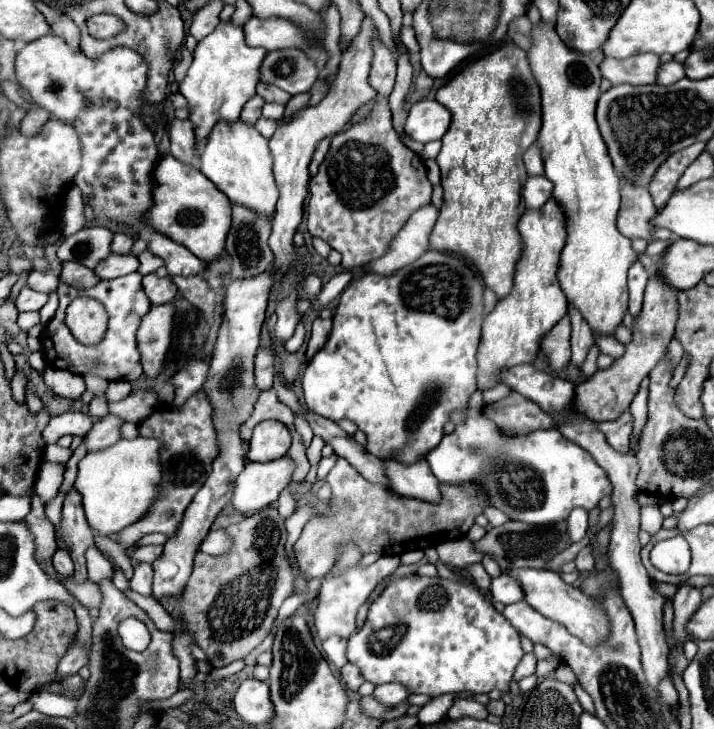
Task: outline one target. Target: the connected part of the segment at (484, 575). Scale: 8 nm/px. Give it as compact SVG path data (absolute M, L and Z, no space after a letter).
M472 564L470 568L466 568L466 574L470 574L470 578L478 584L478 588L482 588L482 590L488 590L488 586L490 586L490 576L488 576L488 572L484 570L484 566L482 564Z

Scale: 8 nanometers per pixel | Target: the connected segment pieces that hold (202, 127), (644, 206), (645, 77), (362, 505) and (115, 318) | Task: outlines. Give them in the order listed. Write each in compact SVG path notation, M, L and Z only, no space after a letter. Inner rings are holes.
M232 20L220 22L212 34L198 42L194 50L194 62L186 72L184 82L180 84L180 94L190 104L190 120L196 128L198 144L204 144L212 126L218 120L236 120L244 102L256 94L256 84L260 82L260 62L264 60L266 50L250 48L244 42L242 26Z
M622 182L622 206L618 212L616 226L628 238L644 238L650 242L650 218L656 214L652 196L642 186L632 186L632 182Z
M636 54L626 60L604 58L600 64L600 72L612 84L654 84L656 70L660 68L660 58L656 54Z
M344 458L336 460L334 468L326 476L326 482L332 488L332 514L328 518L312 518L294 544L298 566L310 580L322 578L330 572L336 560L338 544L344 540L354 540L362 554L378 552L398 556L404 554L398 552L398 544L402 550L422 550L444 540L464 538L472 528L474 518L482 514L484 506L488 506L488 496L478 486L440 484L442 500L436 506L414 498L392 496L388 490L364 480Z
M138 272L116 278L116 280L100 280L94 288L88 290L76 290L68 284L60 284L58 286L58 298L60 298L60 306L54 314L54 318L46 324L43 332L43 349L48 363L55 368L70 370L74 374L94 374L100 376L108 382L116 382L116 380L128 380L134 382L142 376L142 364L140 364L140 352L138 352L138 342L136 342L136 330L142 322L142 316L150 310L150 302L148 296L144 294L142 288L142 276ZM80 296L88 296L94 298L98 302L102 302L102 306L106 308L108 314L108 330L102 338L100 344L94 346L86 346L80 344L70 328L64 324L64 314L66 314L66 306Z

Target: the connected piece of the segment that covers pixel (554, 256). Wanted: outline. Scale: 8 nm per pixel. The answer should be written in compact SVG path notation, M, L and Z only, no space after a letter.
M550 198L540 210L526 210L518 220L522 238L522 256L516 264L514 286L510 296L500 300L482 322L482 342L478 348L478 388L486 390L496 384L496 372L516 364L530 364L540 340L566 314L568 302L556 280L558 256L566 242L566 216L560 204Z

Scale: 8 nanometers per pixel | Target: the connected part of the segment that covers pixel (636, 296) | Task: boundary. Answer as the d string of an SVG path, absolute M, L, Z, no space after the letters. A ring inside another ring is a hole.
M636 262L628 270L628 288L630 288L628 312L632 314L632 318L636 318L636 314L640 314L640 308L642 308L642 302L644 302L644 288L646 288L648 278L650 278L650 274L642 266L642 262Z

